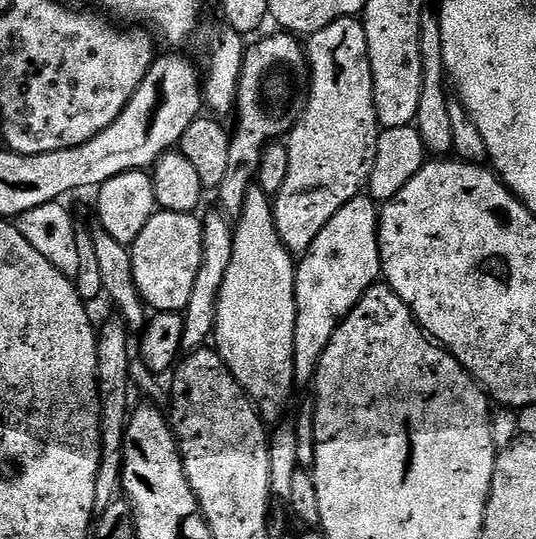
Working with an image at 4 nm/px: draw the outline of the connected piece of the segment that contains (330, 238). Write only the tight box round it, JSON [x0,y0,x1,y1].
[294,195,382,386]

